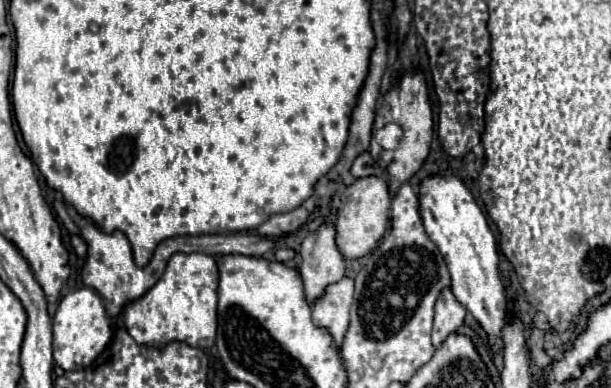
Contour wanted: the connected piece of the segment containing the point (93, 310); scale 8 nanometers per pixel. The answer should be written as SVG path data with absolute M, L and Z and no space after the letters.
M91 288L75 290L59 302L57 314L53 318L53 360L63 370L87 368L105 350L111 336L111 320L99 292Z

